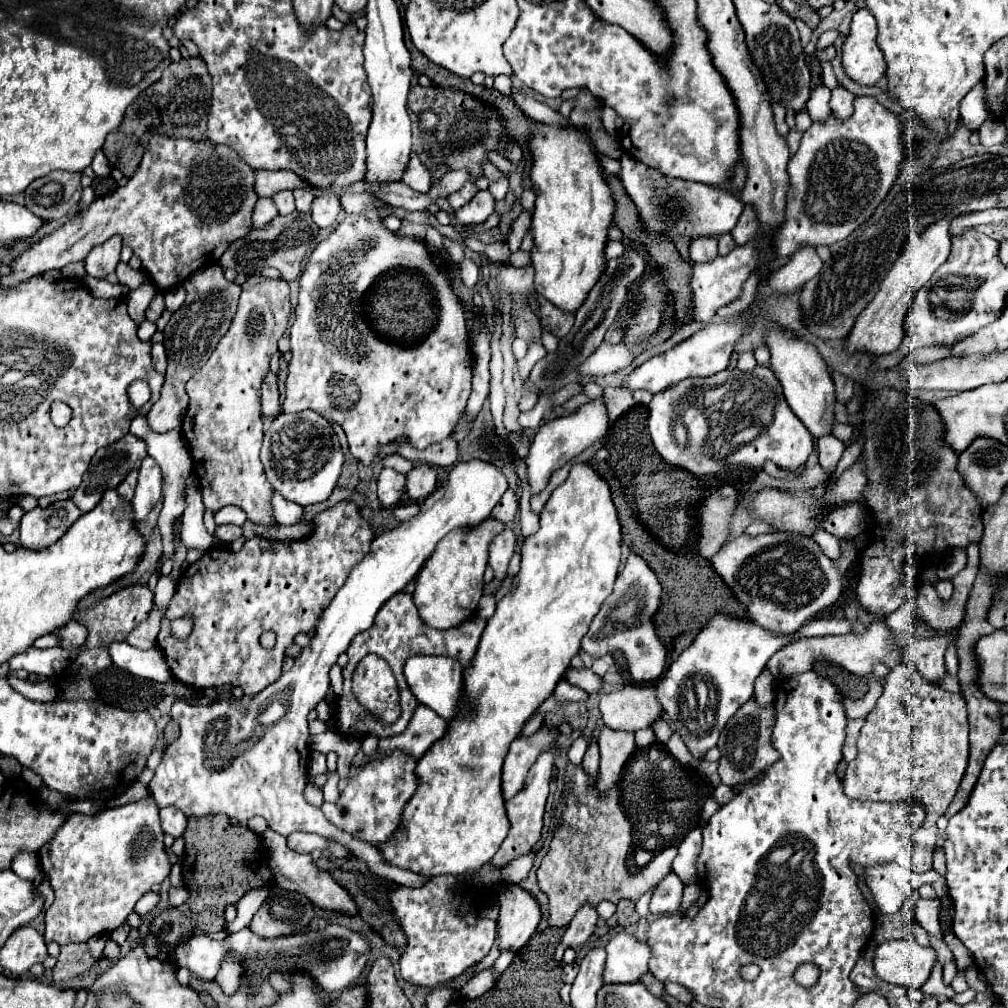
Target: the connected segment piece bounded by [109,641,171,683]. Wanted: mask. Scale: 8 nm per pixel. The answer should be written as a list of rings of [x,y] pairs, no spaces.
[[[123,641],[123,643],[113,643],[109,653],[117,667],[121,667],[137,677],[145,677],[145,679],[153,679],[153,681],[161,681],[161,683],[165,683],[171,677],[171,671],[167,667],[167,661],[165,661],[163,653],[159,651],[159,647],[141,651]]]

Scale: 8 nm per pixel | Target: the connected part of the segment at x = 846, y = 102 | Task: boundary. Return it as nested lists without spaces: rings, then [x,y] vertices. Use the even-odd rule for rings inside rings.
[[[841,85],[831,89],[831,109],[833,109],[835,117],[847,119],[853,111],[853,99],[855,99],[855,95],[851,95],[851,91],[847,91]]]

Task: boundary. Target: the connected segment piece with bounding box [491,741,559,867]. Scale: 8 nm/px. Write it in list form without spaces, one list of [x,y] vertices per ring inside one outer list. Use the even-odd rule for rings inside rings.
[[[555,741],[549,749],[545,749],[545,751],[539,755],[539,759],[537,759],[537,761],[533,763],[533,767],[529,769],[529,777],[527,777],[527,781],[525,781],[525,787],[519,791],[519,795],[515,795],[515,799],[511,799],[511,801],[505,803],[511,829],[509,829],[507,839],[501,843],[499,851],[493,855],[491,865],[495,865],[495,867],[507,865],[511,859],[529,853],[529,851],[535,847],[535,843],[541,839],[543,811],[545,811],[545,801],[547,801],[547,795],[549,795],[549,781],[551,781],[553,765],[555,765],[555,759],[557,759],[557,757],[559,757],[559,743]]]

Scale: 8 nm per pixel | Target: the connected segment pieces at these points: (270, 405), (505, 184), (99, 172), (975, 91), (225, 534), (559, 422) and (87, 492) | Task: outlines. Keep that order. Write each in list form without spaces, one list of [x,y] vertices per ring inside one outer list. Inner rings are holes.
[[[269,371],[263,381],[263,395],[261,395],[261,411],[263,417],[275,419],[281,413],[281,401],[279,401],[279,387],[277,377]]]
[[[505,175],[501,181],[497,181],[497,183],[491,183],[491,185],[489,185],[489,191],[493,193],[493,199],[495,199],[495,201],[505,199],[507,189],[509,189],[509,179],[507,179],[507,175]]]
[[[97,151],[97,153],[95,153],[91,167],[93,167],[93,171],[95,171],[97,177],[109,177],[109,175],[111,175],[111,167],[109,167],[103,151]]]
[[[979,81],[963,99],[961,99],[961,119],[963,123],[973,131],[983,125],[983,121],[989,117],[989,111],[985,107],[987,91],[985,91],[985,81]]]
[[[223,525],[223,527],[215,527],[215,539],[221,543],[231,543],[235,539],[239,539],[243,535],[243,529],[237,525]]]
[[[597,397],[585,405],[581,405],[575,413],[565,415],[565,417],[557,417],[553,421],[547,421],[539,427],[535,441],[529,449],[527,455],[527,479],[531,485],[531,493],[539,493],[553,471],[557,471],[559,467],[563,467],[569,459],[577,457],[581,451],[585,451],[587,447],[591,447],[593,443],[601,441],[607,433],[609,427],[609,413],[607,413],[607,405],[605,405],[605,397]]]
[[[125,435],[123,439],[115,441],[111,447],[103,447],[99,449],[93,459],[91,459],[91,467],[85,471],[83,475],[83,483],[75,489],[73,493],[73,503],[83,511],[91,511],[103,497],[103,493],[107,489],[115,489],[131,471],[139,469],[141,467],[141,461],[143,457],[147,457],[147,443],[143,443],[143,439],[135,437],[135,435]]]

